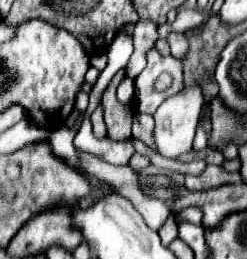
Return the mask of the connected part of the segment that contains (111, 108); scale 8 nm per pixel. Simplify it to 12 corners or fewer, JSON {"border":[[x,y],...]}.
{"border":[[123,69],[103,93],[103,119],[107,137],[123,141],[131,137],[133,113],[115,97]]}

